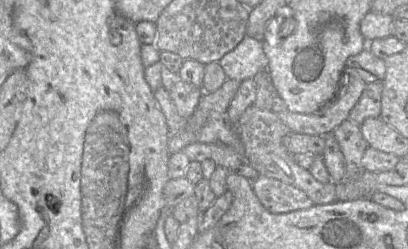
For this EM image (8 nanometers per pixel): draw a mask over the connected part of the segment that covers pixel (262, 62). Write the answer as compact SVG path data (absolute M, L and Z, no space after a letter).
M245 36L242 41L219 61L227 79L242 82L253 78L259 71L267 69L268 59L262 41Z

